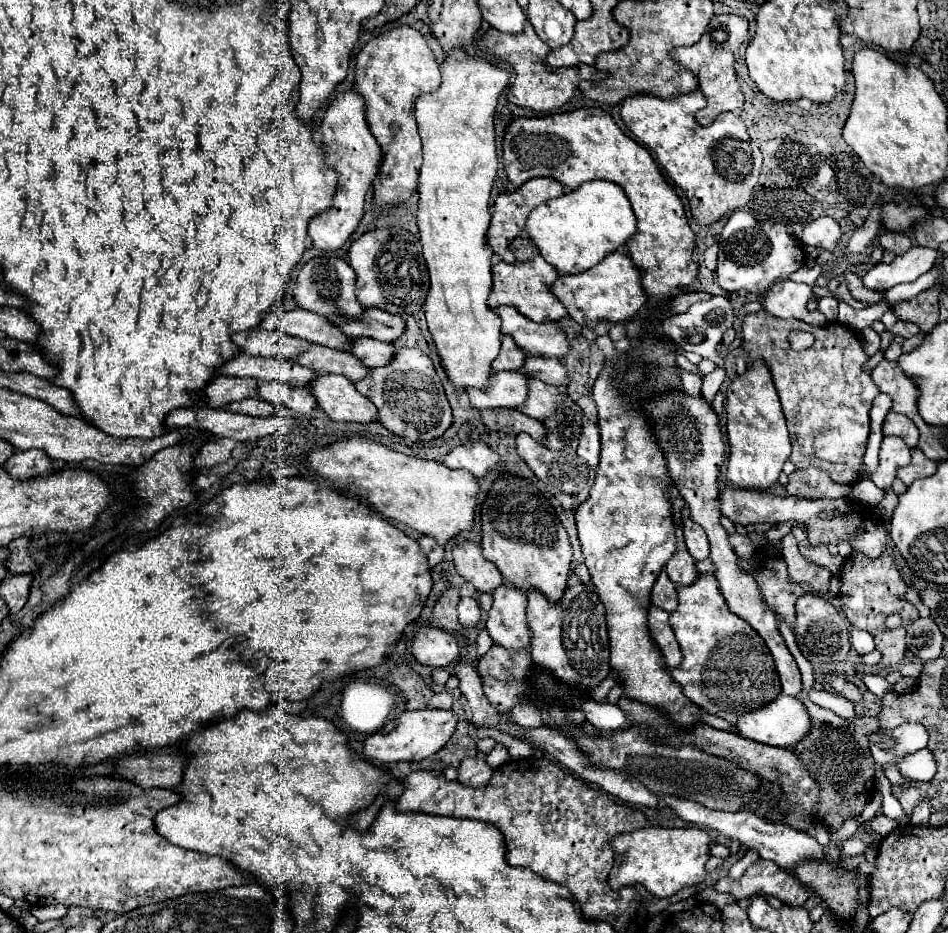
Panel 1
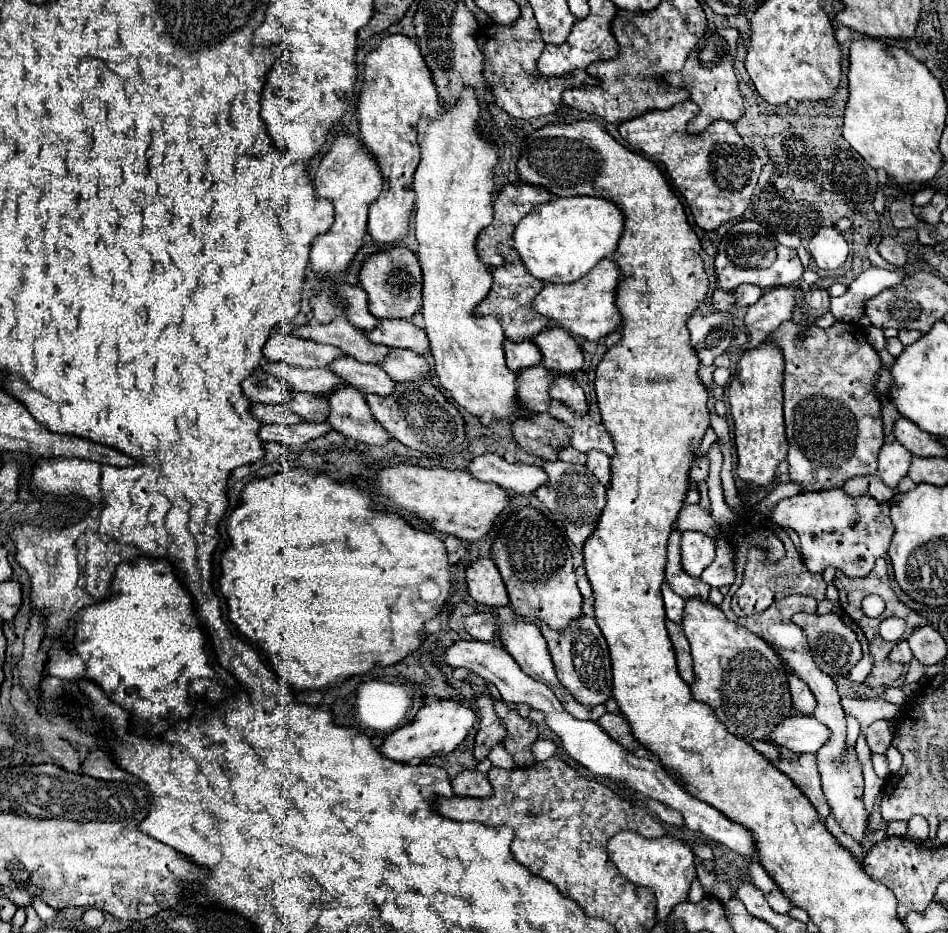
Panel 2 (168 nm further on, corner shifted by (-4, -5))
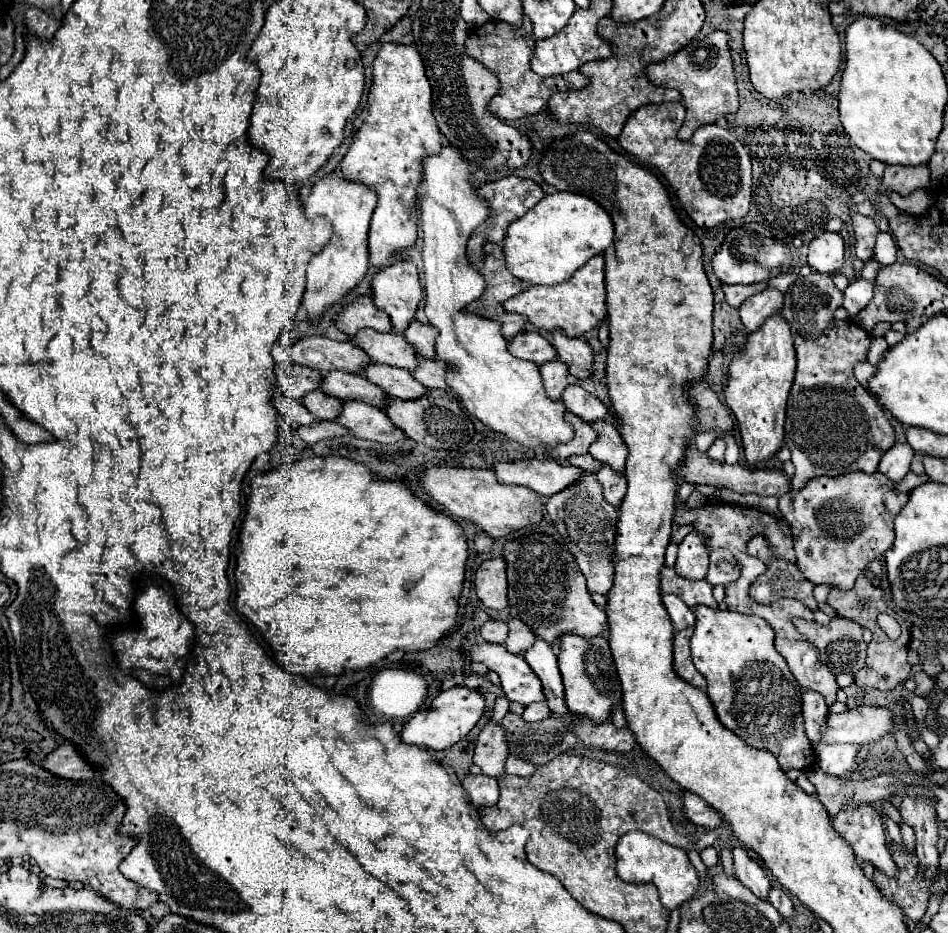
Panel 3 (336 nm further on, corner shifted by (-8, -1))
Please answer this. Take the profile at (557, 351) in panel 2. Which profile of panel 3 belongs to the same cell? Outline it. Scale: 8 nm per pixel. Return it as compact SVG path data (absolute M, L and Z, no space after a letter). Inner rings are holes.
M553 330L549 334L549 342L557 350L559 360L567 364L571 376L585 380L593 374L593 350L587 342L579 338L569 338L561 330Z

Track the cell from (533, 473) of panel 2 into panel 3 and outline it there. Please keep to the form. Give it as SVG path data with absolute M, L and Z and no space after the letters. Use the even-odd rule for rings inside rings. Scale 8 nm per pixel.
M527 458L517 462L497 462L493 464L497 480L503 484L517 484L535 490L539 496L551 496L573 484L579 478L581 470L571 464L559 464L557 460Z

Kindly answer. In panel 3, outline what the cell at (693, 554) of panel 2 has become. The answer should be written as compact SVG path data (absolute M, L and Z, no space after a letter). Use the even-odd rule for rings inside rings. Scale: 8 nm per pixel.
M693 530L679 544L675 570L679 572L679 576L683 574L689 580L703 580L707 574L707 566L709 566L707 540L703 534Z

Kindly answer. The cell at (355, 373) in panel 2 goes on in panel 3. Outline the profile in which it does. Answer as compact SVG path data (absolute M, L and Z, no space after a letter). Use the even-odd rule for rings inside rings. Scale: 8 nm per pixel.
M367 364L363 368L363 376L373 384L377 384L389 396L397 396L403 400L415 400L427 392L427 388L419 384L409 370L383 364Z

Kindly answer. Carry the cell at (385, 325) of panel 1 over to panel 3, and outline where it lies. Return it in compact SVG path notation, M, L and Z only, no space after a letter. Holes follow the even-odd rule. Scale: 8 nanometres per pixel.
M413 320L409 328L403 332L405 340L415 348L415 352L423 358L435 358L435 338L437 330L431 324L421 324Z

